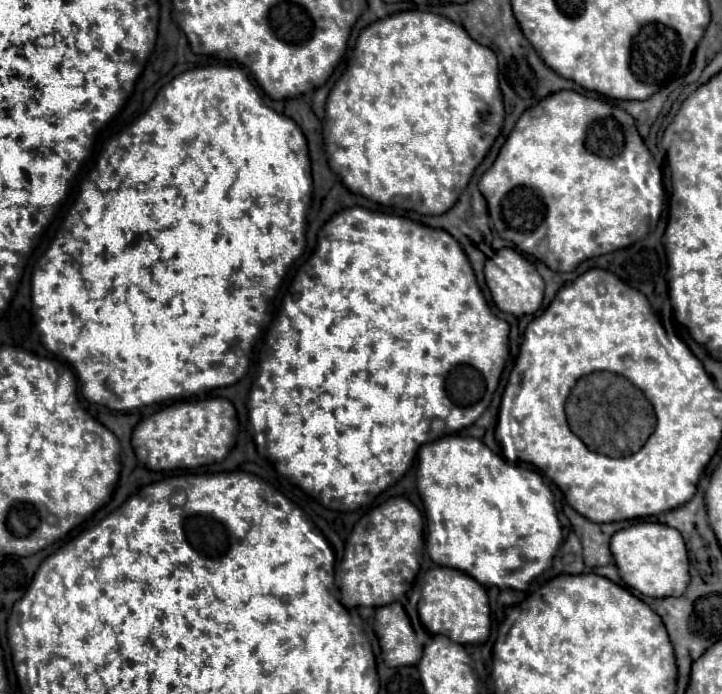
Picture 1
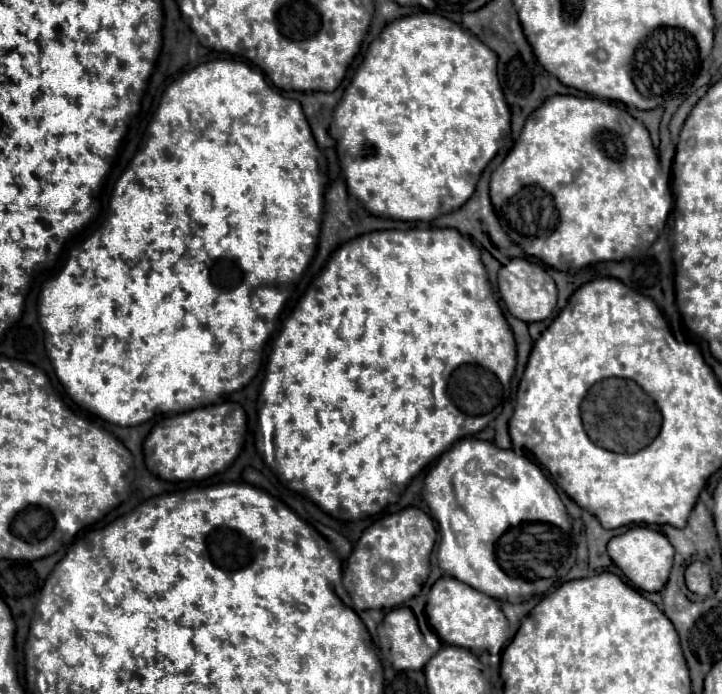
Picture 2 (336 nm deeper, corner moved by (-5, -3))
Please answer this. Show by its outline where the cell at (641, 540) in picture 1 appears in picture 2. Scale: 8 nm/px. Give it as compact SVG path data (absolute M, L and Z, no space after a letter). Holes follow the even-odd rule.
M631 528L621 536L615 536L607 544L607 552L611 560L621 568L621 572L639 588L645 592L659 592L669 578L671 566L673 566L673 546L661 532L649 530L649 528Z

